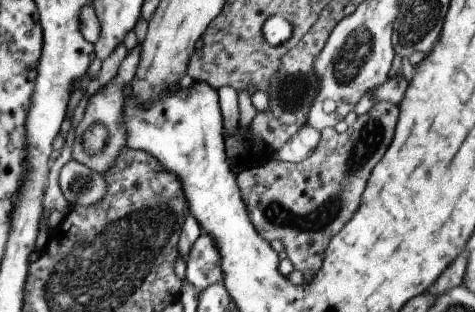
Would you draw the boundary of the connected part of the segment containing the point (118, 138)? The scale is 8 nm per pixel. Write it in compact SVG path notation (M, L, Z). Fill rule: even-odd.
M140 17L132 30L138 40L138 46L126 55L112 80L88 99L84 117L78 126L74 127L75 134L71 157L80 164L88 166L90 170L102 174L102 176L105 176L104 172L110 170L116 164L116 158L120 156L120 150L126 147L126 128L124 126L125 91L132 82L134 74L136 74L140 60L140 50L142 50L142 40L146 36L147 26L148 21Z

